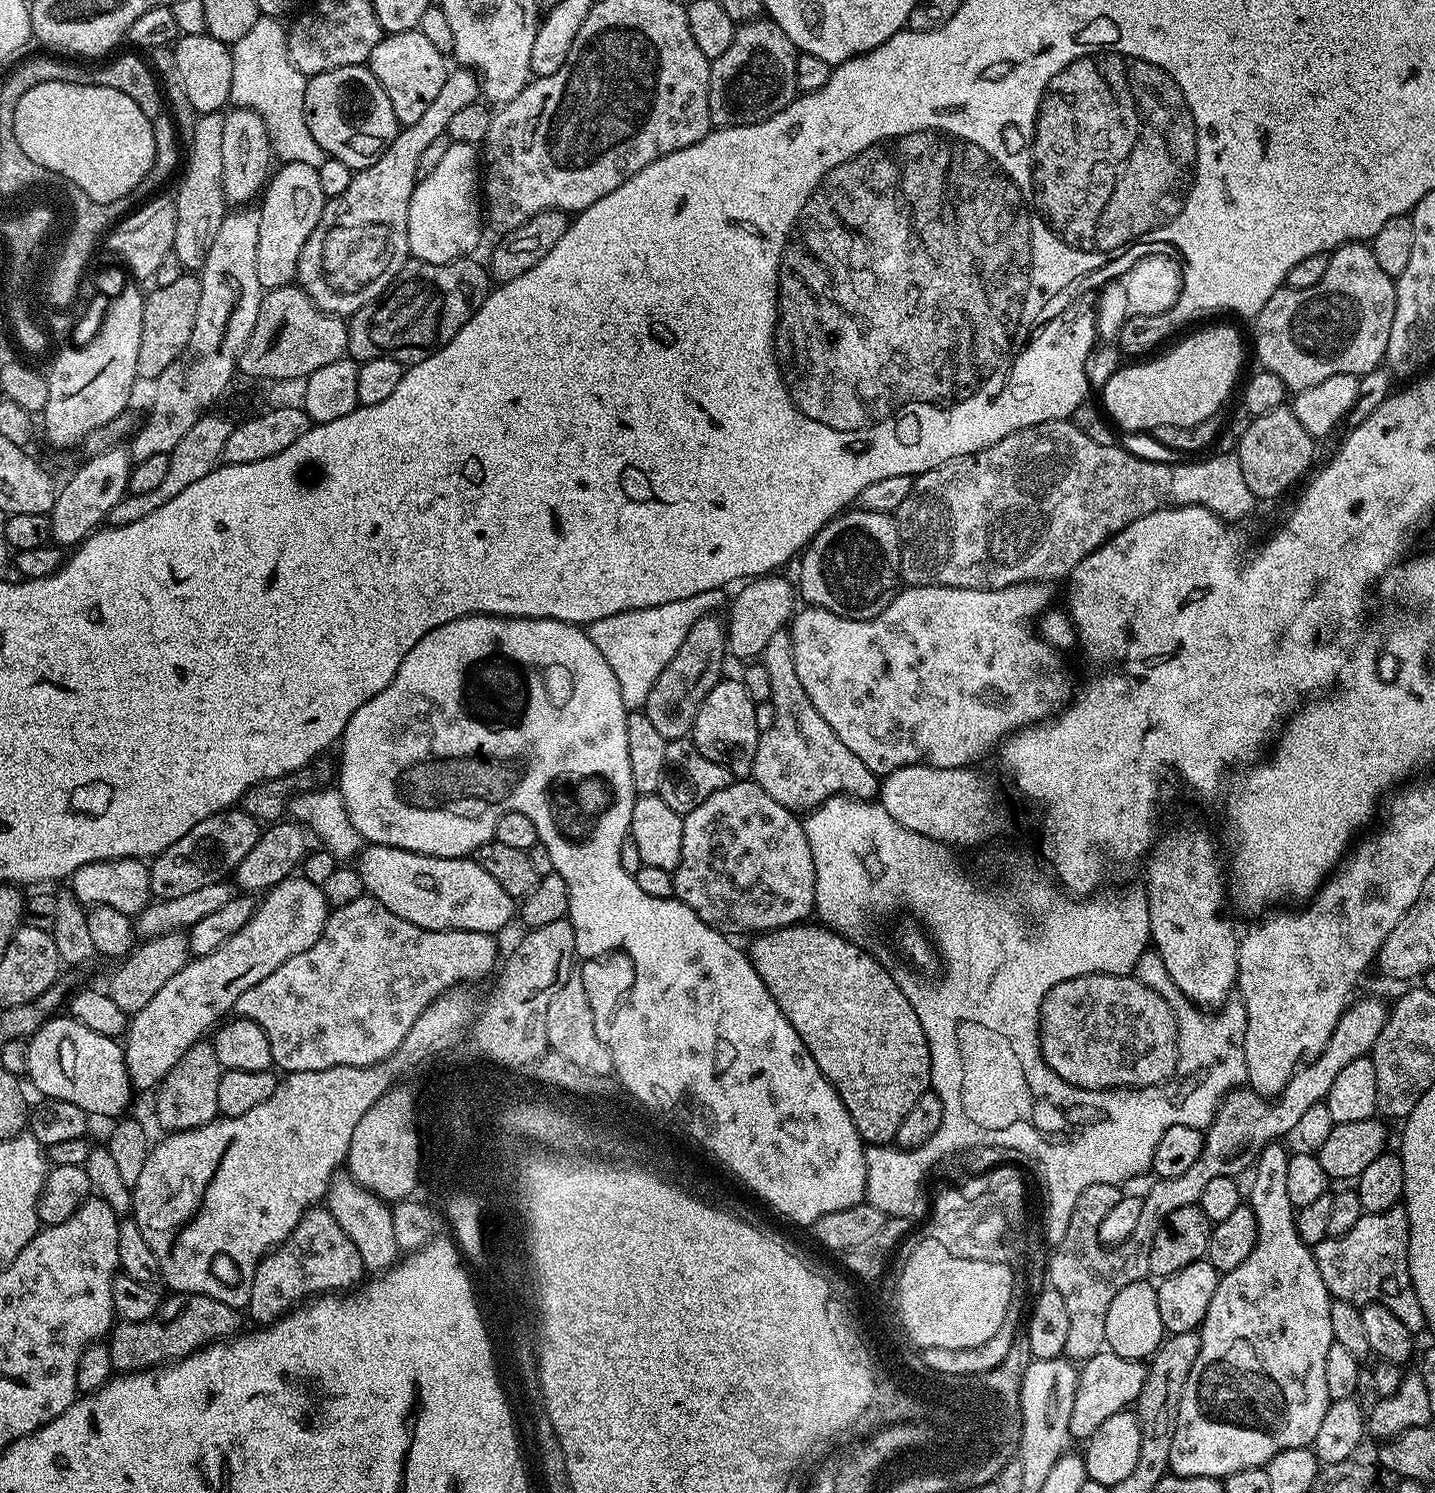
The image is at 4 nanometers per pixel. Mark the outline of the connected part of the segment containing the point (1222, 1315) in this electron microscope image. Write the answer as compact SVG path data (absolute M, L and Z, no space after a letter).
M1283 1143L1267 1144L1259 1154L1255 1165L1256 1179L1254 1190L1247 1197L1247 1203L1256 1218L1256 1245L1250 1250L1246 1262L1234 1270L1223 1273L1218 1282L1218 1290L1214 1290L1214 1299L1210 1302L1210 1310L1206 1310L1204 1323L1200 1325L1200 1349L1198 1358L1190 1370L1190 1378L1186 1378L1186 1390L1182 1390L1182 1402L1178 1406L1178 1426L1174 1430L1174 1446L1170 1446L1170 1462L1168 1467L1173 1476L1218 1476L1226 1477L1238 1474L1238 1470L1262 1468L1269 1464L1276 1454L1282 1450L1306 1448L1318 1434L1322 1417L1330 1403L1328 1387L1326 1386L1326 1353L1333 1344L1330 1330L1330 1306L1333 1299L1328 1295L1326 1282L1322 1282L1322 1274L1318 1274L1318 1266L1313 1249L1298 1238L1296 1212L1290 1202L1290 1194L1286 1191L1286 1166L1288 1165L1289 1149L1283 1148Z

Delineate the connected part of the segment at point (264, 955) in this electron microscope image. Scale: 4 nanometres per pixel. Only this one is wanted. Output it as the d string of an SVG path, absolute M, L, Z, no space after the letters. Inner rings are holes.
M293 874L267 889L262 899L250 922L246 922L238 934L222 942L218 950L189 959L158 994L129 1019L122 1047L128 1077L137 1093L155 1089L178 1058L190 1046L201 1043L202 1038L207 1037L204 1035L208 1031L209 1035L235 1009L238 998L242 998L250 986L262 982L262 978L274 974L282 962L294 954L302 954L302 950L310 950L310 946L320 940L330 911L321 885Z

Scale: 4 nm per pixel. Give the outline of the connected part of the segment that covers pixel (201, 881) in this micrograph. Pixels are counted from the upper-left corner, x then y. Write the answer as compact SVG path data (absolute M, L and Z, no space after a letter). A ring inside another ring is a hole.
M236 806L198 822L198 826L194 826L194 830L189 830L187 834L182 834L174 846L166 846L166 850L151 857L148 873L152 896L156 900L182 898L186 894L194 894L194 890L202 890L202 886L221 883L231 877L238 862L242 862L242 858L254 850L261 831L258 821Z

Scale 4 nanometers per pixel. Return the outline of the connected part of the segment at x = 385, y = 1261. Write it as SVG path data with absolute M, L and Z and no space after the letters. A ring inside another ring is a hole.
M340 1170L332 1177L332 1181L328 1183L326 1207L342 1226L342 1230L346 1230L350 1242L354 1242L354 1246L358 1248L358 1254L369 1273L386 1272L397 1263L402 1250L394 1238L394 1218L391 1207L379 1196L375 1196L370 1189L361 1186L351 1172Z

